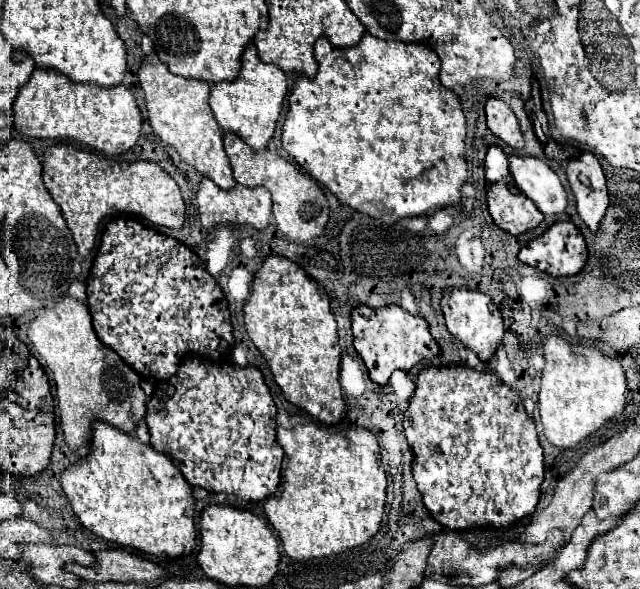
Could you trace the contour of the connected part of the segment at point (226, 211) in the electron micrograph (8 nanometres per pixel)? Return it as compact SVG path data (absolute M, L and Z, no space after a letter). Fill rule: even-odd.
M202 178L196 200L198 200L198 210L200 210L200 222L208 230L214 230L218 226L248 226L254 230L266 230L272 218L270 192L264 188L254 190L254 188L234 186L232 190L222 190L212 180Z

